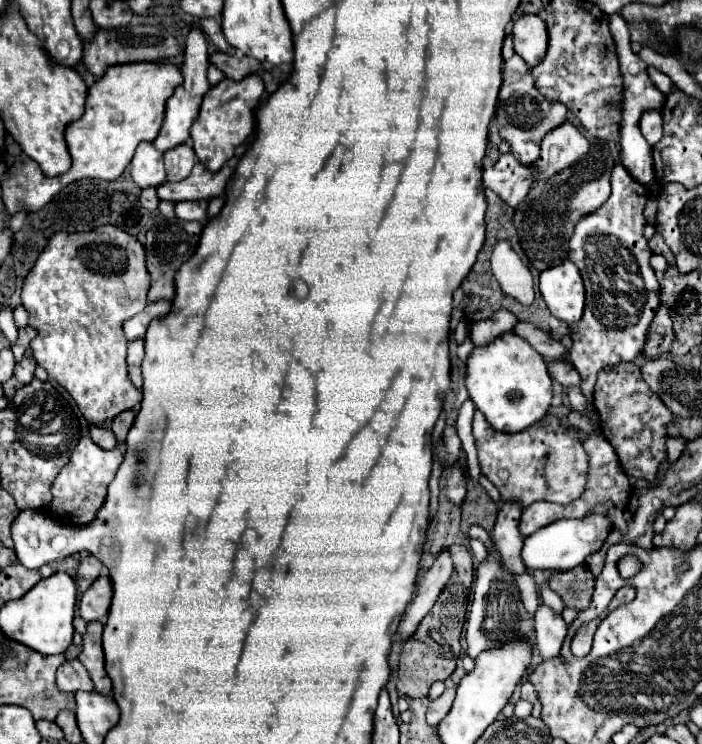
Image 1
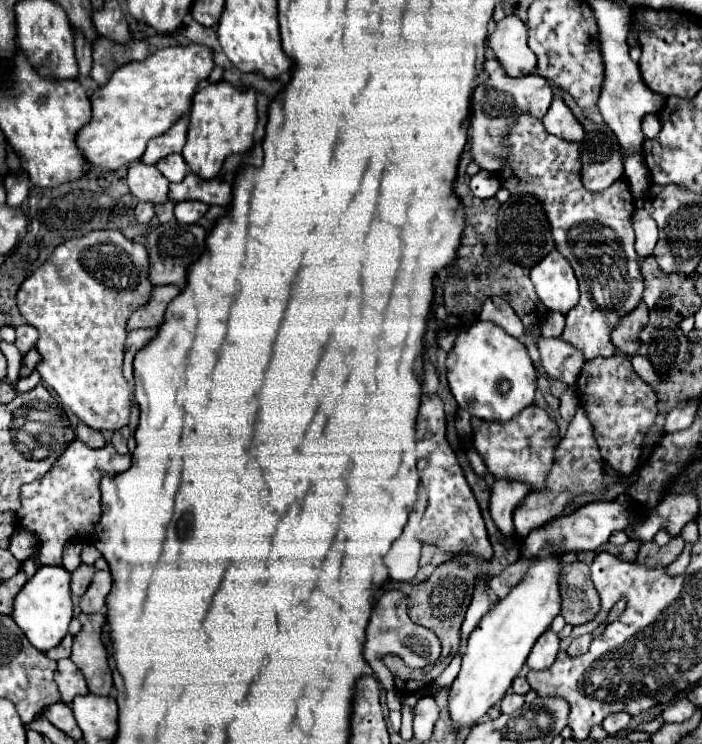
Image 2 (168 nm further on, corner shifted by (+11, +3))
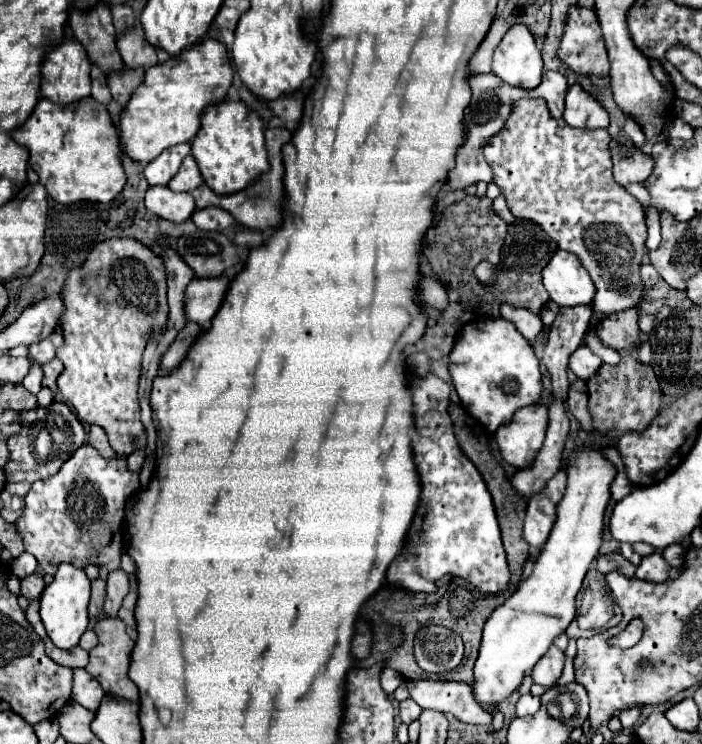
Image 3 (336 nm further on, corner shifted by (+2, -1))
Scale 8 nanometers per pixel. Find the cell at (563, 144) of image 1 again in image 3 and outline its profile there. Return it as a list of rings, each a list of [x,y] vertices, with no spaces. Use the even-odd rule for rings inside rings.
[[[572,85],[566,95],[564,119],[570,127],[578,129],[604,129],[608,127],[608,113],[600,101],[582,89],[582,85]]]

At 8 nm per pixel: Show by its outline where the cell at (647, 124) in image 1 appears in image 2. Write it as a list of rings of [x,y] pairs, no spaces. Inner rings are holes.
[[[647,115],[647,117],[643,117],[643,125],[641,125],[643,135],[645,135],[647,139],[657,137],[657,133],[661,131],[659,125],[661,125],[661,123],[659,123],[659,117],[657,117],[657,115]]]

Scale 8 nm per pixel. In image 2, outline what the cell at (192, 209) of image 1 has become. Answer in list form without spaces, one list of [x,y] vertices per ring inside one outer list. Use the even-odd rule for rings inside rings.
[[[181,201],[181,203],[175,203],[175,219],[185,223],[197,223],[207,209],[209,205],[201,201]]]

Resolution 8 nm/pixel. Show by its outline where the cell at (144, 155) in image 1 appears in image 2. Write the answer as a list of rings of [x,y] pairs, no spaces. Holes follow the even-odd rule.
[[[141,159],[129,165],[127,185],[139,201],[151,201],[151,203],[167,201],[169,181],[165,181],[165,177],[161,175],[161,171],[155,165],[147,165]]]

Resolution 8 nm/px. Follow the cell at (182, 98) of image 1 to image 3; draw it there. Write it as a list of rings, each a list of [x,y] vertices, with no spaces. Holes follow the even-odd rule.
[[[182,143],[182,145],[176,145],[174,149],[168,149],[160,157],[156,157],[154,161],[150,161],[144,169],[148,185],[152,185],[152,187],[154,185],[168,185],[170,179],[178,173],[178,169],[182,165],[182,159],[188,153],[190,153],[190,145]]]

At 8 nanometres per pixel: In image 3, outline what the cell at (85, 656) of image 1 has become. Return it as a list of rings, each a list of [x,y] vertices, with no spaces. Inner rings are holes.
[[[106,617],[106,619],[98,621],[94,627],[94,633],[98,635],[98,645],[90,651],[90,663],[88,663],[86,671],[98,679],[98,683],[102,685],[102,689],[108,695],[122,697],[128,701],[138,701],[138,687],[128,677],[130,655],[132,655],[132,649],[136,645],[134,637],[128,633],[126,625],[122,625],[122,619],[118,619],[118,617]]]

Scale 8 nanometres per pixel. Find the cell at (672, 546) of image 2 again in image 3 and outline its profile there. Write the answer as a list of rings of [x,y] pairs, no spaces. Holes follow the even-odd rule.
[[[652,553],[648,557],[642,559],[638,571],[636,571],[636,579],[642,581],[652,581],[652,583],[662,583],[668,579],[668,563],[664,561],[664,557],[660,553]]]

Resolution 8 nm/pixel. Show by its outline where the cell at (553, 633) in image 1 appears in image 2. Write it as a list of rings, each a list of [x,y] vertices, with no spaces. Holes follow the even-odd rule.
[[[547,629],[533,645],[529,657],[527,657],[527,665],[529,669],[533,671],[541,671],[541,669],[547,669],[553,661],[555,661],[555,655],[559,651],[559,637],[555,631]]]

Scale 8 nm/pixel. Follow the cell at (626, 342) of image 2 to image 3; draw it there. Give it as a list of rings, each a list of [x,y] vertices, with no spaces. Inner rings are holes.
[[[626,309],[622,313],[612,313],[604,317],[596,327],[596,335],[602,341],[602,345],[612,347],[616,351],[636,349],[640,343],[638,311]]]

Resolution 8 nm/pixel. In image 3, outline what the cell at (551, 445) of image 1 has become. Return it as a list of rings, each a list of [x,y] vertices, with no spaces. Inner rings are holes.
[[[534,403],[518,409],[514,419],[496,431],[496,441],[502,459],[516,469],[530,467],[544,443],[546,429],[548,429],[546,405]]]

